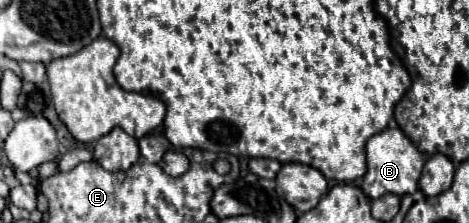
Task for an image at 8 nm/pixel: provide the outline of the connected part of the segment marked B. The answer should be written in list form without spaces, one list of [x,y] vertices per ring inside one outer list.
[[[388,127],[382,133],[370,137],[366,143],[366,155],[368,155],[368,171],[362,179],[362,191],[370,199],[378,199],[386,193],[402,197],[418,189],[418,179],[424,167],[424,155],[412,145],[412,141],[398,127]]]

